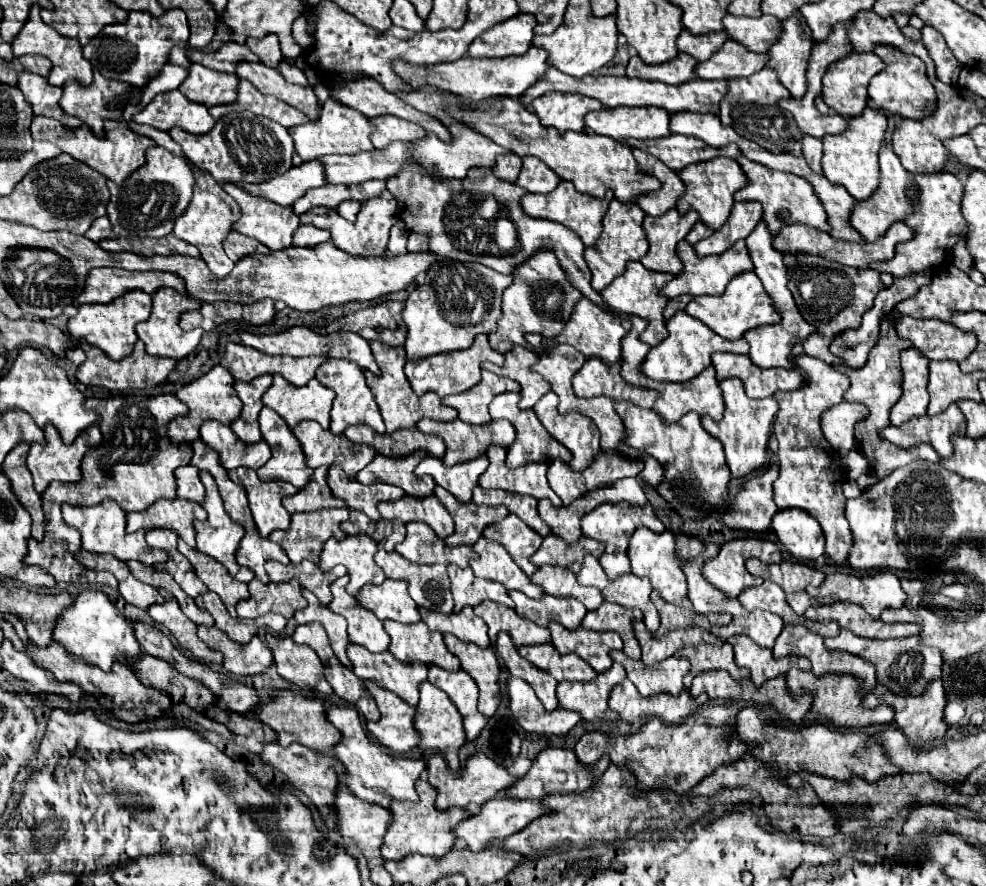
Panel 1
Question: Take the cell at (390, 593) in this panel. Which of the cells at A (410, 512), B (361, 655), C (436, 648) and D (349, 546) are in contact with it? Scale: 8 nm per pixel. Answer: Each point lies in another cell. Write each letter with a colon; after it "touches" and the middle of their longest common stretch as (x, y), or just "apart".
A: apart
B: apart
C: touches (400, 622)
D: touches (370, 583)

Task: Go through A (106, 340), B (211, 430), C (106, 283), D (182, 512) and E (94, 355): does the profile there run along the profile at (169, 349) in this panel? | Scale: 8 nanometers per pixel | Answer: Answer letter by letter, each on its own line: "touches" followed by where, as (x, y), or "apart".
A: touches (145, 319)
B: apart
C: touches (171, 288)
D: apart
E: touches (155, 355)

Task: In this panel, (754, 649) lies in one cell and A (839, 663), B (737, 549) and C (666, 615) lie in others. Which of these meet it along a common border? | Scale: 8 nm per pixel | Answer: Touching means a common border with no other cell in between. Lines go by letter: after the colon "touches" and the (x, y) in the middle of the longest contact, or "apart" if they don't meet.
A: touches (774, 656)
B: apart
C: apart

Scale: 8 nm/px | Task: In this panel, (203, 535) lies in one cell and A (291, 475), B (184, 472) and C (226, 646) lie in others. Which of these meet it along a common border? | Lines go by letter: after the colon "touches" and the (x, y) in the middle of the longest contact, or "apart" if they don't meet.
A: apart
B: touches (204, 487)
C: apart

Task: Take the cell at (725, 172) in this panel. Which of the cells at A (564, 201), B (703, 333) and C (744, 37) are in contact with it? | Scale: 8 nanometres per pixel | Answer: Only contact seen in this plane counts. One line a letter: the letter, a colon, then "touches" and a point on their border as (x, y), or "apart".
A: apart
B: apart
C: apart

